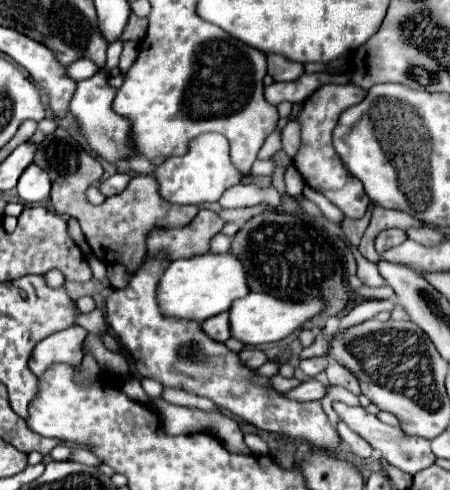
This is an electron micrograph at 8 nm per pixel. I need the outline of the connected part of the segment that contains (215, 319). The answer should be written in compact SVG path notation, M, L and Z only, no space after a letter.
M222 312L218 316L212 316L202 322L202 330L216 342L226 342L230 338L230 328L228 328L228 312Z

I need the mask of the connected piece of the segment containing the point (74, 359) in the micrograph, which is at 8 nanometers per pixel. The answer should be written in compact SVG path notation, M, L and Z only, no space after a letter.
M70 326L66 330L54 332L42 342L36 344L32 356L30 356L30 370L40 376L50 364L54 362L68 362L68 364L80 364L82 352L80 344L86 338L86 330L82 326Z

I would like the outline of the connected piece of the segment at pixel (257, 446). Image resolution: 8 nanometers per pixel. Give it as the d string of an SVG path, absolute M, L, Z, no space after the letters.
M244 434L244 442L246 442L246 446L248 446L254 454L268 454L268 452L270 452L268 446L266 446L266 442L264 442L260 436L256 436L256 434Z

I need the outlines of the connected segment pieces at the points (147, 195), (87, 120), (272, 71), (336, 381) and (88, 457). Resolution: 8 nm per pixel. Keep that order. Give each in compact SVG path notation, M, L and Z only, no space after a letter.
M56 128L44 138L44 142L38 144L34 164L44 168L52 180L50 200L54 210L80 222L94 256L98 256L102 262L122 262L130 270L136 270L136 266L140 266L140 260L146 254L146 238L152 230L182 228L190 224L200 210L198 206L180 206L164 200L158 192L156 178L142 174L134 176L134 180L122 194L106 198L106 202L100 206L90 204L86 198L86 190L92 182L102 178L102 166L62 128Z
M104 68L98 70L92 78L80 80L78 88L76 88L76 94L70 102L70 112L76 118L80 134L86 138L90 148L98 156L108 160L110 164L118 164L118 162L124 162L124 160L128 160L132 156L138 156L138 154L136 154L136 148L132 144L132 134L130 134L132 128L130 128L128 118L124 118L124 116L120 116L112 110L116 88L110 86L108 80L110 80L110 72L104 70Z
M268 54L268 74L276 80L276 82L288 82L288 80L296 80L304 68L300 62L292 62L288 58L284 58L282 54Z
M330 362L330 366L326 368L326 374L328 374L330 386L342 386L342 388L350 390L352 394L360 394L360 386L358 386L356 376L350 370L346 370L344 366Z
M72 448L72 454L68 460L74 460L74 462L86 464L86 466L98 466L100 464L100 460L90 450L84 450L84 448Z

